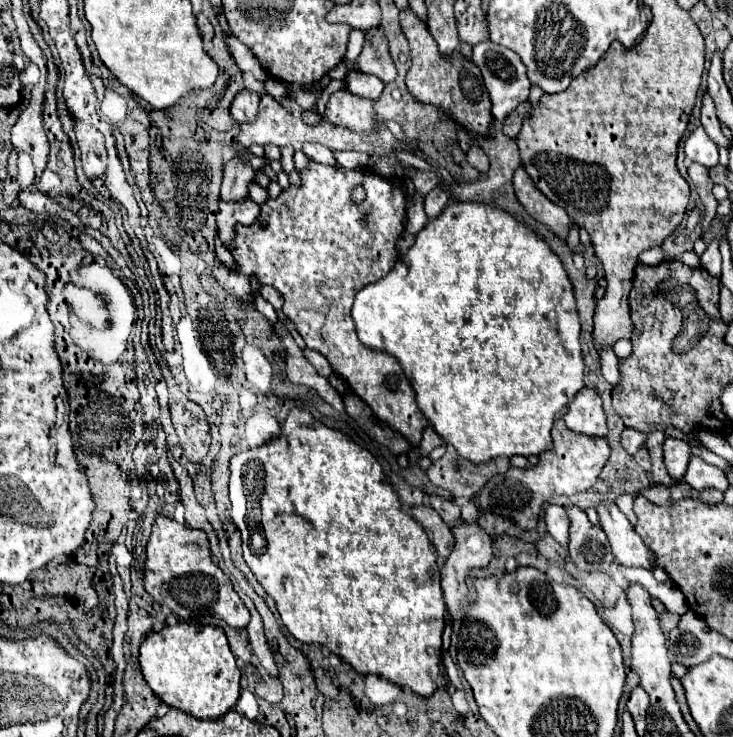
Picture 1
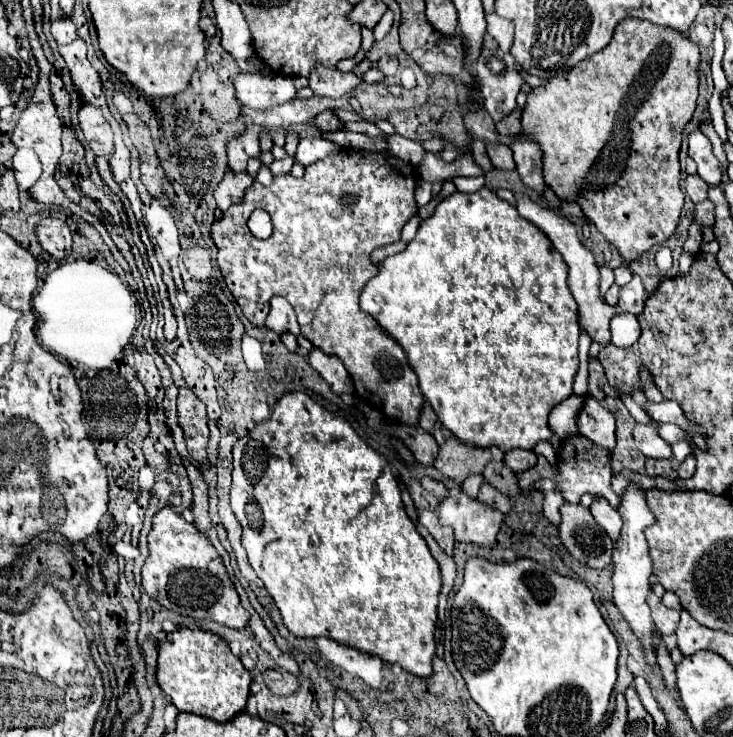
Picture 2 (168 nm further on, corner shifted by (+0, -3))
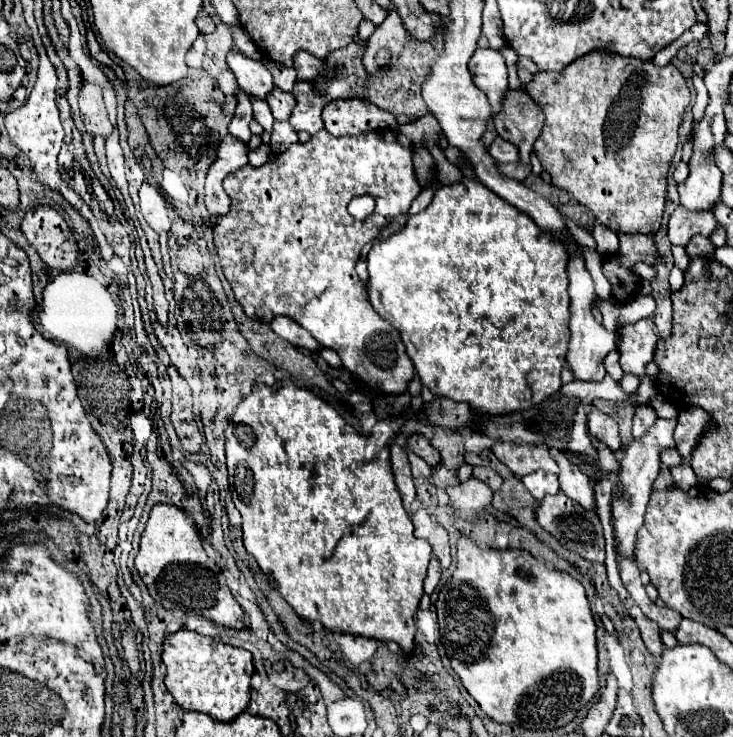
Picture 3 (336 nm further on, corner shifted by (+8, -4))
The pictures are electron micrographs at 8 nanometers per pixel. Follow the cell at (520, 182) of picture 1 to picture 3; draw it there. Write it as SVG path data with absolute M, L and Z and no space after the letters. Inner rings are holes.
M508 91L504 99L504 109L494 117L496 131L502 139L518 147L520 163L530 165L530 155L534 141L540 135L544 115L540 107L522 91Z

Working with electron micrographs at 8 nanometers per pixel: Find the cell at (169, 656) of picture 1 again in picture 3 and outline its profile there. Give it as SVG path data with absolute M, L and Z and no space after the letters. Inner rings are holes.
M180 629L164 639L162 663L166 665L166 687L174 703L184 711L200 711L216 721L232 721L250 701L250 677L254 673L252 655L246 649L224 645L190 629Z

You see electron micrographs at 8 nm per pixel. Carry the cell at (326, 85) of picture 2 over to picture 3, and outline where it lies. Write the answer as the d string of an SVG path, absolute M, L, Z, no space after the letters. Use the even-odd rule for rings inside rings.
M300 51L294 55L294 69L298 71L298 81L314 81L324 71L324 61Z

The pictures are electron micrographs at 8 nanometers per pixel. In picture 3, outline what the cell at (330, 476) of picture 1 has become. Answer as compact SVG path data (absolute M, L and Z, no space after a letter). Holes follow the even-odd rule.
M278 381L272 387L264 383L256 383L250 397L242 399L236 413L232 415L226 427L226 459L228 459L228 481L230 493L236 509L242 515L242 533L244 547L256 559L260 569L276 581L280 595L290 603L296 615L308 623L318 621L326 631L332 633L348 633L376 641L394 641L404 653L412 653L414 649L414 615L420 605L420 597L424 595L424 579L430 563L430 545L424 539L414 537L412 521L402 507L400 493L394 485L394 475L390 469L390 447L380 445L374 437L360 435L354 427L350 427L340 413L320 397L316 397L308 389L296 387L292 381Z

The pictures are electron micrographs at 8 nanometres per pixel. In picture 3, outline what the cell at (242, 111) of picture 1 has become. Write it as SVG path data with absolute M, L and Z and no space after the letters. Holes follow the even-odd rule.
M240 51L228 53L228 69L234 73L238 87L248 93L250 99L266 99L274 89L272 75L262 61L252 61Z

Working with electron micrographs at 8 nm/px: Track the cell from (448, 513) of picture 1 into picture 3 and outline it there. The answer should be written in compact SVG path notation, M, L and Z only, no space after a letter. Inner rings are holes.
M408 451L408 461L410 461L410 467L412 467L412 475L416 479L428 479L432 475L430 471L430 465L426 465L420 457L412 455L412 451Z

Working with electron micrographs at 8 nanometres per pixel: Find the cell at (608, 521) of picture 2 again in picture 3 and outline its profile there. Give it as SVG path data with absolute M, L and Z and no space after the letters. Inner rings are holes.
M556 453L554 459L560 465L560 487L562 491L576 503L580 503L584 509L594 511L596 509L596 499L594 499L594 487L590 483L590 479L580 473L580 469L576 465L572 465L564 453Z

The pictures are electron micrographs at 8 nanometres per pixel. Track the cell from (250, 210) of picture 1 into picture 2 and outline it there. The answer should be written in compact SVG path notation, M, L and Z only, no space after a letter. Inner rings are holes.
M226 168L224 178L220 180L220 184L214 190L214 198L216 204L222 212L226 212L232 204L236 204L238 200L242 200L244 192L252 186L252 176L248 172L232 172L230 168Z

